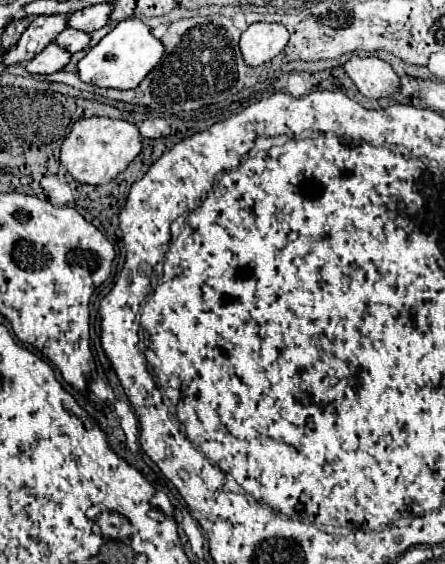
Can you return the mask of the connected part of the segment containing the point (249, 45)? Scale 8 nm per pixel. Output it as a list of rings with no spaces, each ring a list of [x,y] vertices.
[[[255,22],[251,24],[239,40],[239,50],[247,66],[263,66],[273,60],[287,44],[289,32],[281,24],[265,24]]]

